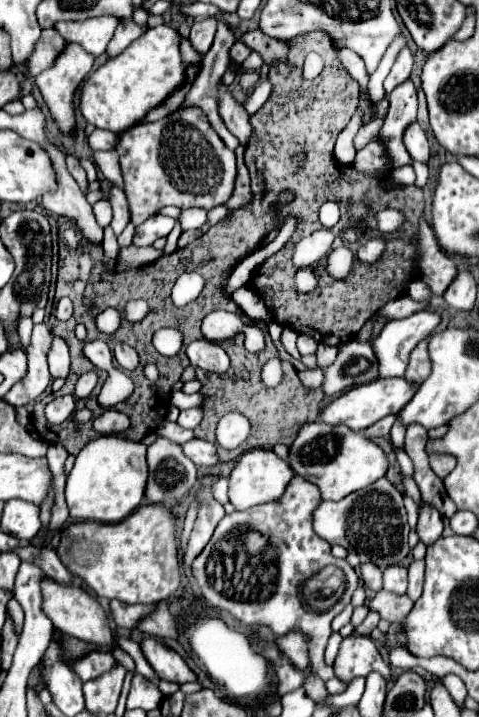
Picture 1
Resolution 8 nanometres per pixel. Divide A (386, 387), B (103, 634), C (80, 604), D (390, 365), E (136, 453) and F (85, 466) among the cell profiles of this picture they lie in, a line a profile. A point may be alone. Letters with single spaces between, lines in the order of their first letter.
A
B C
D
E F

